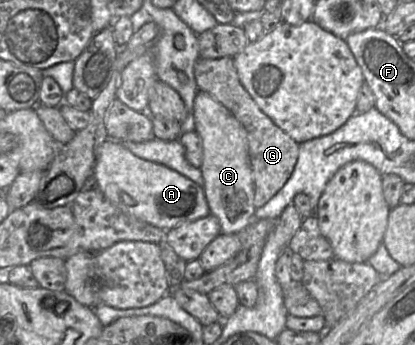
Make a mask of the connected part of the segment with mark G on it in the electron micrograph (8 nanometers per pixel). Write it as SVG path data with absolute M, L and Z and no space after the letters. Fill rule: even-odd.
M232 57L202 58L194 65L197 87L224 105L247 131L254 180L254 206L264 206L291 177L299 155L299 144L280 129L257 105L242 85Z

